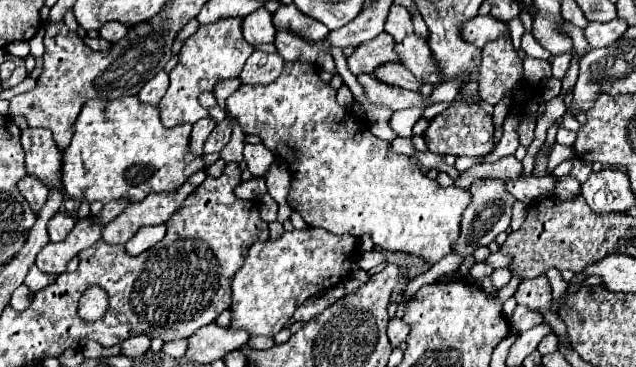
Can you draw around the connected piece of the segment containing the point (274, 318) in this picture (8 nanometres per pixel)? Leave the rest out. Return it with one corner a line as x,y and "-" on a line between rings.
319,227
293,229
285,231
279,239
253,243
245,265
233,277
229,327
243,329
251,337
277,335
289,323
297,307
349,277
351,265
357,259
359,253
355,253
353,235
333,235

